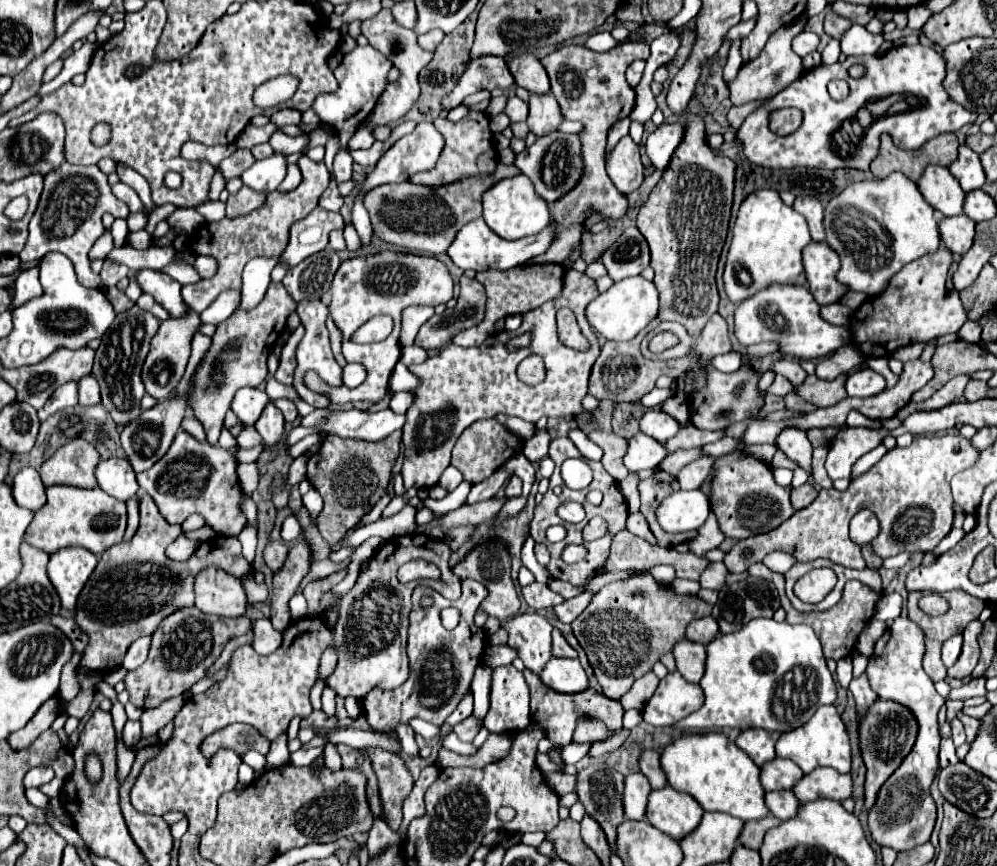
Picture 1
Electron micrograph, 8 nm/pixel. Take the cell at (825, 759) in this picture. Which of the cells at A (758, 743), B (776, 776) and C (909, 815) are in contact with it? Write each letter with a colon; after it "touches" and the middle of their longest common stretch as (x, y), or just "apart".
A: touches (775, 744)
B: touches (791, 761)
C: apart

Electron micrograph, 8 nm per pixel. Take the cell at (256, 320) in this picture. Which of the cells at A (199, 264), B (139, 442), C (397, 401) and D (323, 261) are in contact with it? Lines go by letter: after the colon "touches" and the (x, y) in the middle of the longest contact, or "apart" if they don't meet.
A: apart
B: touches (186, 405)
C: apart
D: touches (288, 293)

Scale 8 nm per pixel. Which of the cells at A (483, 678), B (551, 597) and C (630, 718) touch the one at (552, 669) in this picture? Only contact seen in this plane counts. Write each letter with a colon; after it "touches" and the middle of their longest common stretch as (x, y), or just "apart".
A: apart
B: apart
C: apart

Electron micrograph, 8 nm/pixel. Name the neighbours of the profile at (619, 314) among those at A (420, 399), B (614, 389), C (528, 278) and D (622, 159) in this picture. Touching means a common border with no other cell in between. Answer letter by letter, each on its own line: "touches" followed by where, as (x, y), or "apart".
A: touches (587, 320)
B: touches (623, 340)
C: apart
D: apart

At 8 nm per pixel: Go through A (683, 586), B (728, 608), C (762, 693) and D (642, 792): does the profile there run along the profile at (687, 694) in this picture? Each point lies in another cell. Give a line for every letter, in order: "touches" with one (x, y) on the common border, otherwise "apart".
A: apart
B: apart
C: touches (698, 709)
D: apart

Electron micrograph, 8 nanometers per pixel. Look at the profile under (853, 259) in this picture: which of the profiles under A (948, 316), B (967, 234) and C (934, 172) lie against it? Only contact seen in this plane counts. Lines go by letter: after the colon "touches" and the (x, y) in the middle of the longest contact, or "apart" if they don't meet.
A: touches (908, 263)
B: touches (938, 231)
C: touches (925, 199)

